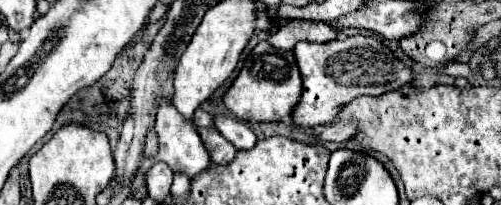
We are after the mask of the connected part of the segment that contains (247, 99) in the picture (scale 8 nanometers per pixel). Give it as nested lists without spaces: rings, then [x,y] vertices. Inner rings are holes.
[[[265,41],[257,43],[255,49],[249,53],[249,57],[243,63],[243,69],[239,71],[237,79],[229,87],[229,91],[223,97],[225,107],[241,121],[283,121],[289,117],[299,103],[303,93],[301,75],[295,63],[295,57],[291,51],[279,51]]]

